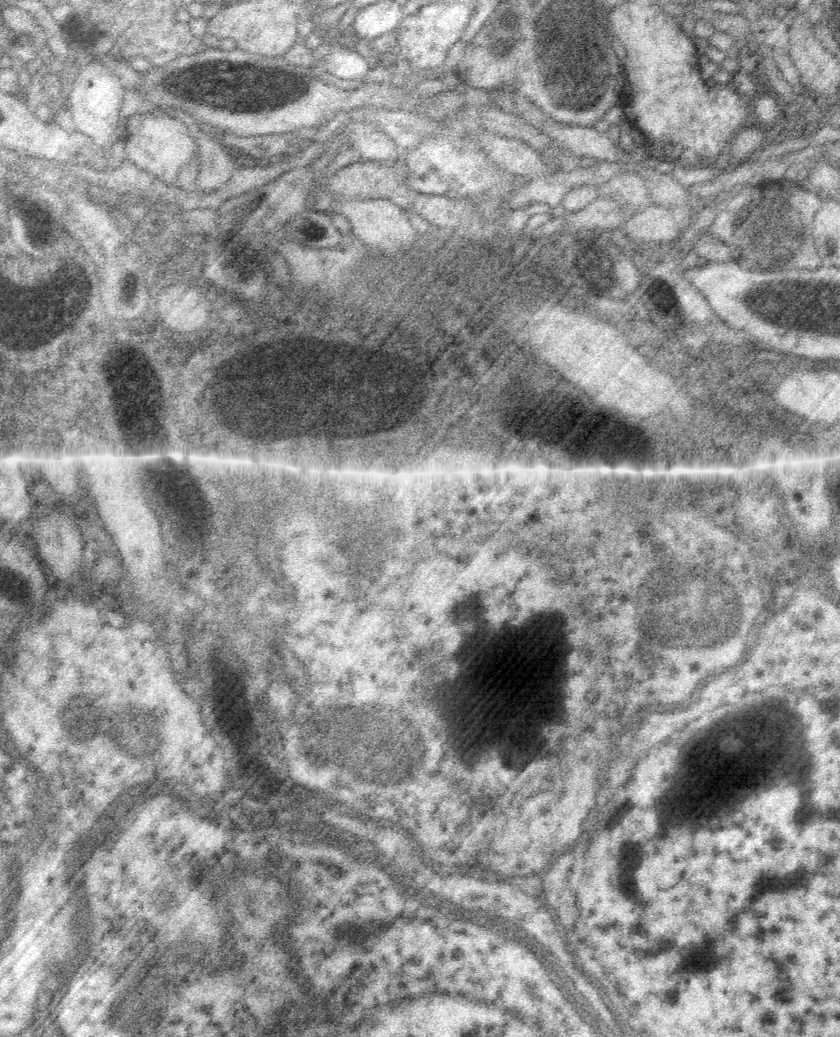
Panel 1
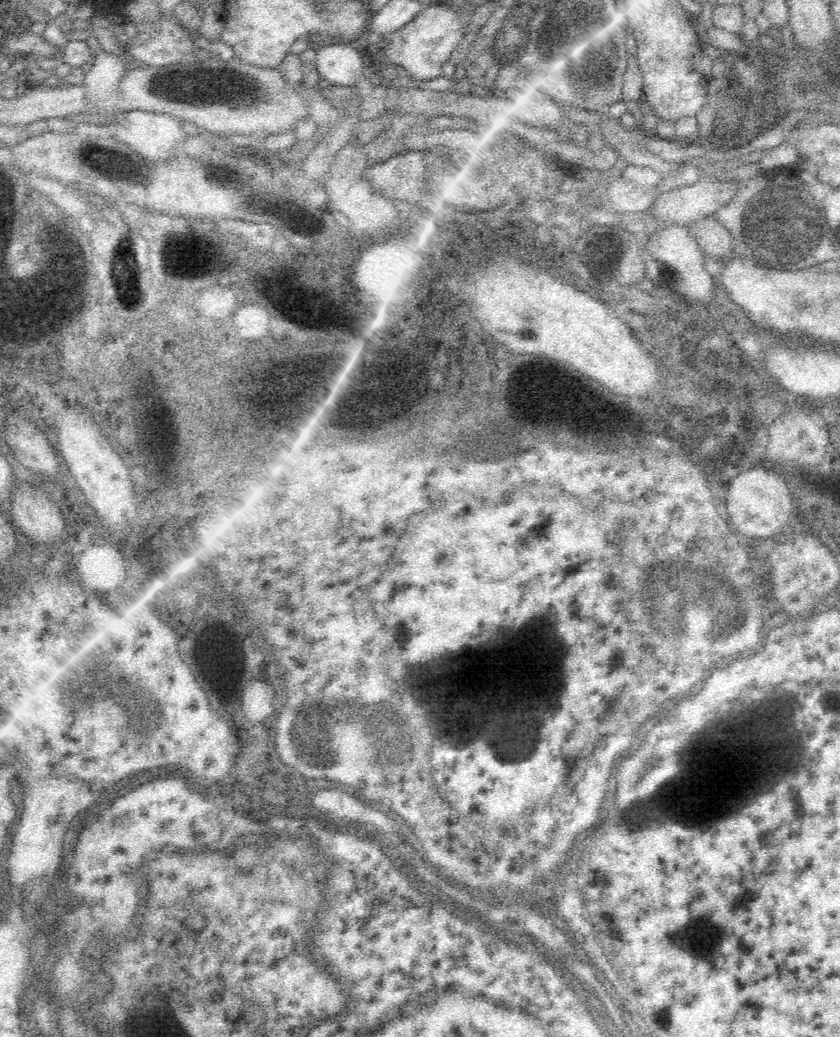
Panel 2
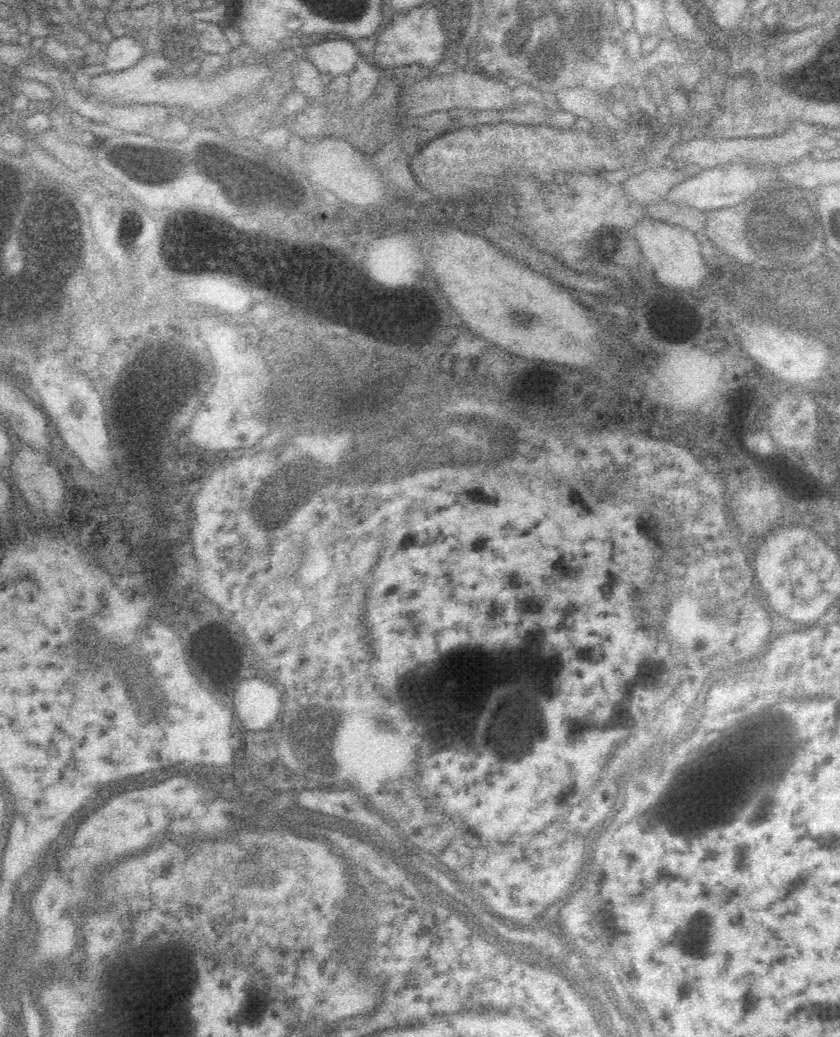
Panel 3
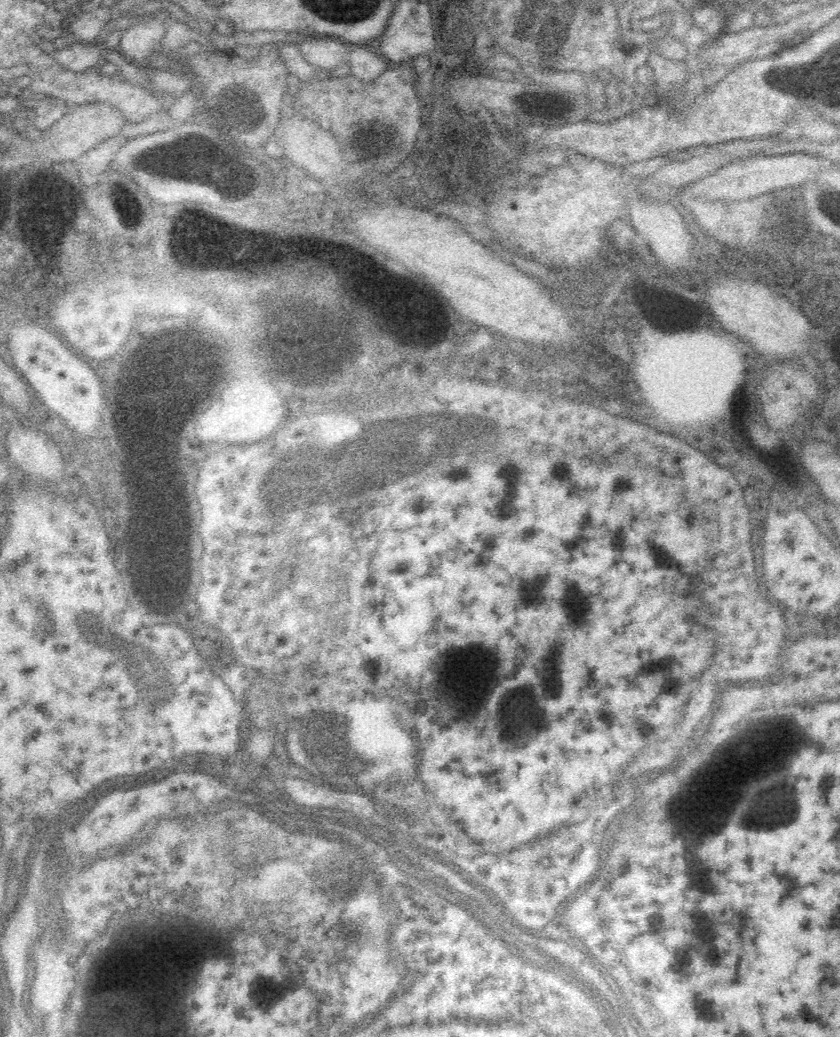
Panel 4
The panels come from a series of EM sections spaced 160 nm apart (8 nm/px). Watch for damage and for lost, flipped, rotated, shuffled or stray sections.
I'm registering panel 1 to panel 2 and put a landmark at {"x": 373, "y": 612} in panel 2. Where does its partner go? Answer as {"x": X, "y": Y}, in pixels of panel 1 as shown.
{"x": 375, "y": 617}

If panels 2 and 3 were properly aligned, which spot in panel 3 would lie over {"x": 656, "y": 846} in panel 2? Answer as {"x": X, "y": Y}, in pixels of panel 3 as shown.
{"x": 652, "y": 851}

